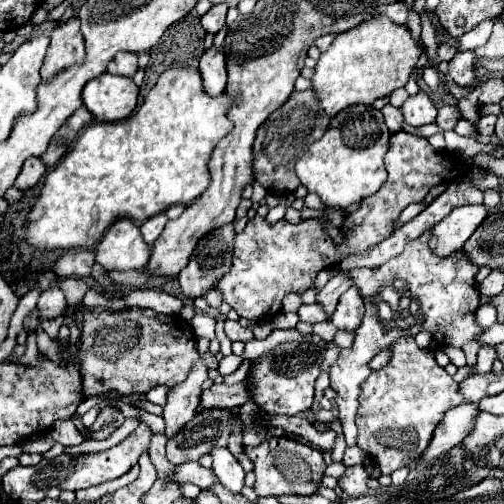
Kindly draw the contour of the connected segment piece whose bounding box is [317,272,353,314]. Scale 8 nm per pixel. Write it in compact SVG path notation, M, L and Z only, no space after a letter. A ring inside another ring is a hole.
M339 272L337 276L333 276L321 290L319 290L319 296L317 296L317 302L325 306L327 314L333 314L337 302L339 302L339 296L349 290L353 286L353 280L351 276L347 276L345 272Z

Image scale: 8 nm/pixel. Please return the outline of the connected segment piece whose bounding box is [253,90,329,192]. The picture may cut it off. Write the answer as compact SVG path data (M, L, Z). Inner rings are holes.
M313 90L293 92L289 100L275 110L257 130L257 138L253 144L253 166L255 166L255 180L267 192L295 192L299 186L299 178L293 170L295 160L327 130L329 120L319 116L317 124L317 100Z

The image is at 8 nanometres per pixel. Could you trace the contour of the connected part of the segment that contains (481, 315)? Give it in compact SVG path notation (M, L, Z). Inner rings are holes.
M493 304L481 305L476 312L477 324L483 329L488 328L497 321L497 309Z

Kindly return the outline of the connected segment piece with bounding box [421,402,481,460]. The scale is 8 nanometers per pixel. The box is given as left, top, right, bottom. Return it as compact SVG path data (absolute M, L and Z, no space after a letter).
M465 402L465 404L459 404L451 410L447 410L445 418L439 422L437 430L433 432L433 440L427 446L421 460L431 460L439 454L449 452L453 446L461 444L463 438L473 430L475 418L479 412L481 412L479 404L475 404L475 402Z

